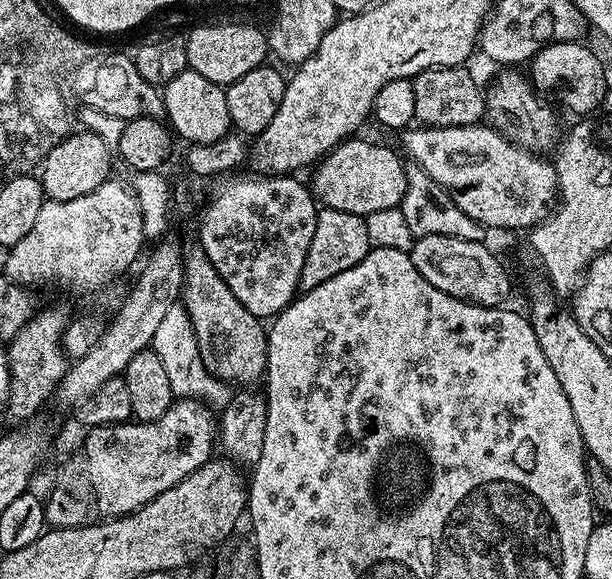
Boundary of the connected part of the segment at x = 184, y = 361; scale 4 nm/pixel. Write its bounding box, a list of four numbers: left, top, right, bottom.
[151,306,230,409]

